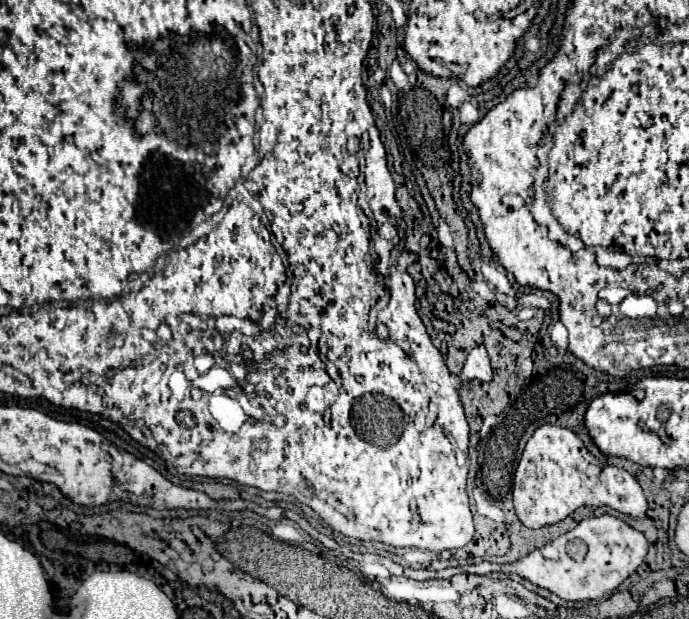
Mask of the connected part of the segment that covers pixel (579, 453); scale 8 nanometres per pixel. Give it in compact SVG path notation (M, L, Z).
M544 424L528 440L513 480L513 505L520 522L528 528L542 528L564 520L582 506L608 506L632 518L644 518L648 500L638 480L622 468L600 464L568 428Z

